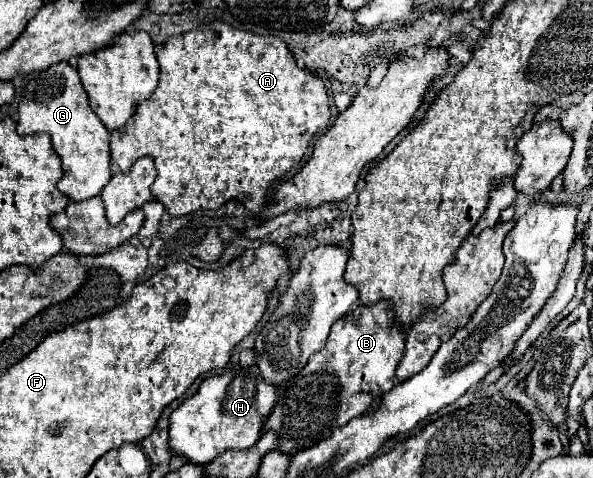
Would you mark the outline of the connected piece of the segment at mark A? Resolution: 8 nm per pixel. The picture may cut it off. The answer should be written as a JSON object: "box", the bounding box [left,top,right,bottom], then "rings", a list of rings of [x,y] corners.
{"box":[110,22,330,216],"rings":[[[216,22],[216,26],[210,28],[200,28],[200,30],[190,30],[186,34],[180,36],[172,36],[166,40],[164,48],[158,52],[158,64],[160,64],[160,82],[158,88],[154,90],[154,94],[138,104],[136,112],[132,114],[132,118],[118,130],[112,130],[110,134],[110,150],[112,150],[112,166],[120,172],[130,170],[130,166],[136,162],[136,158],[142,156],[152,156],[156,162],[156,180],[152,184],[152,194],[156,196],[156,200],[160,200],[166,206],[166,212],[170,216],[184,216],[202,208],[220,208],[224,202],[228,200],[238,200],[242,202],[250,212],[262,212],[266,208],[266,198],[268,198],[268,190],[272,188],[272,184],[282,178],[286,172],[290,172],[306,154],[310,142],[324,132],[324,128],[330,126],[330,100],[328,100],[328,90],[324,80],[308,68],[300,68],[292,56],[292,52],[286,48],[286,44],[278,38],[278,36],[262,36],[262,34],[254,34],[254,32],[244,32],[244,30],[236,30],[234,26],[226,24],[226,22]]]}

